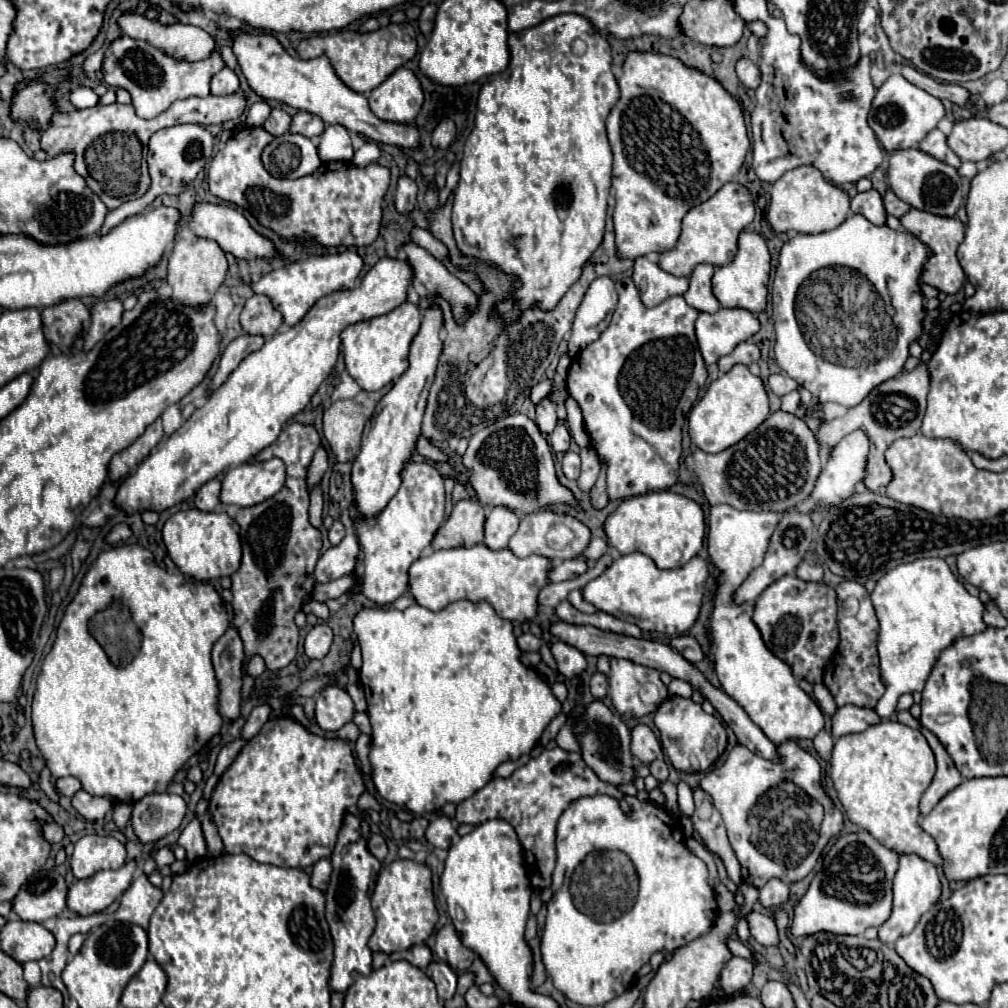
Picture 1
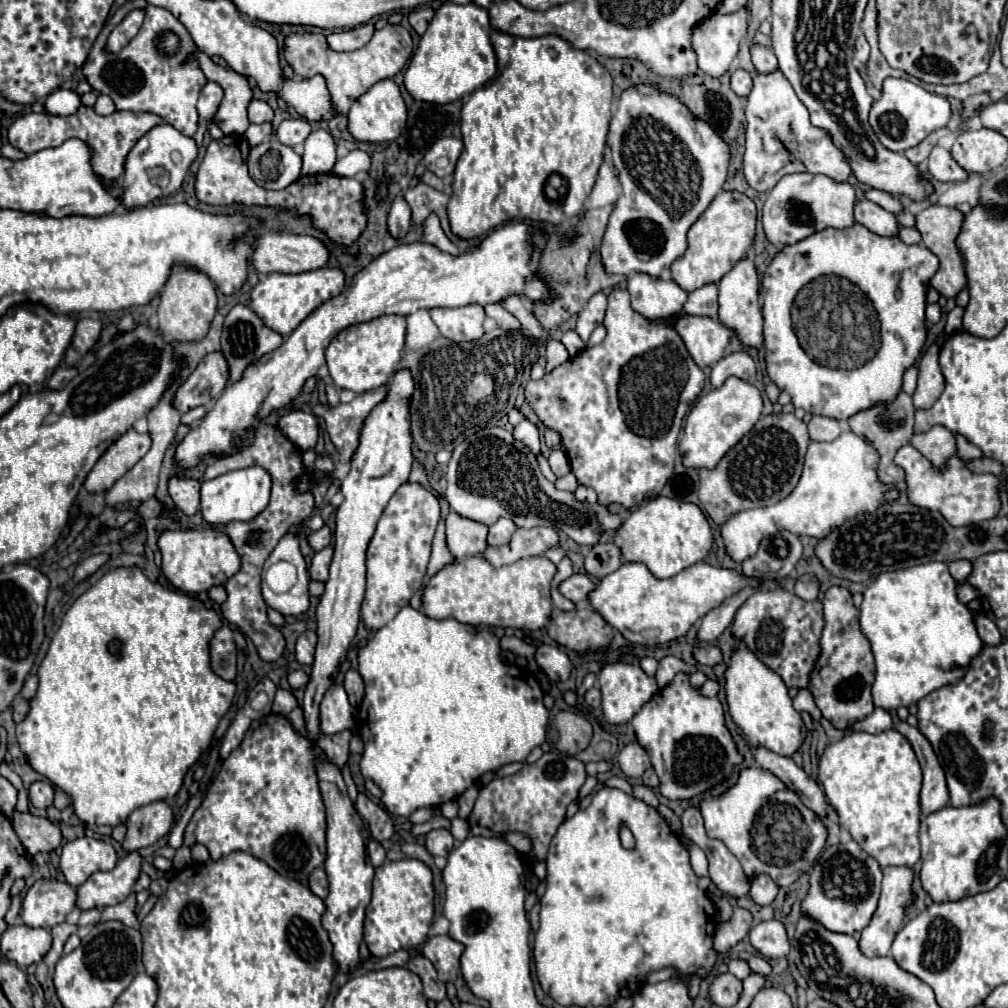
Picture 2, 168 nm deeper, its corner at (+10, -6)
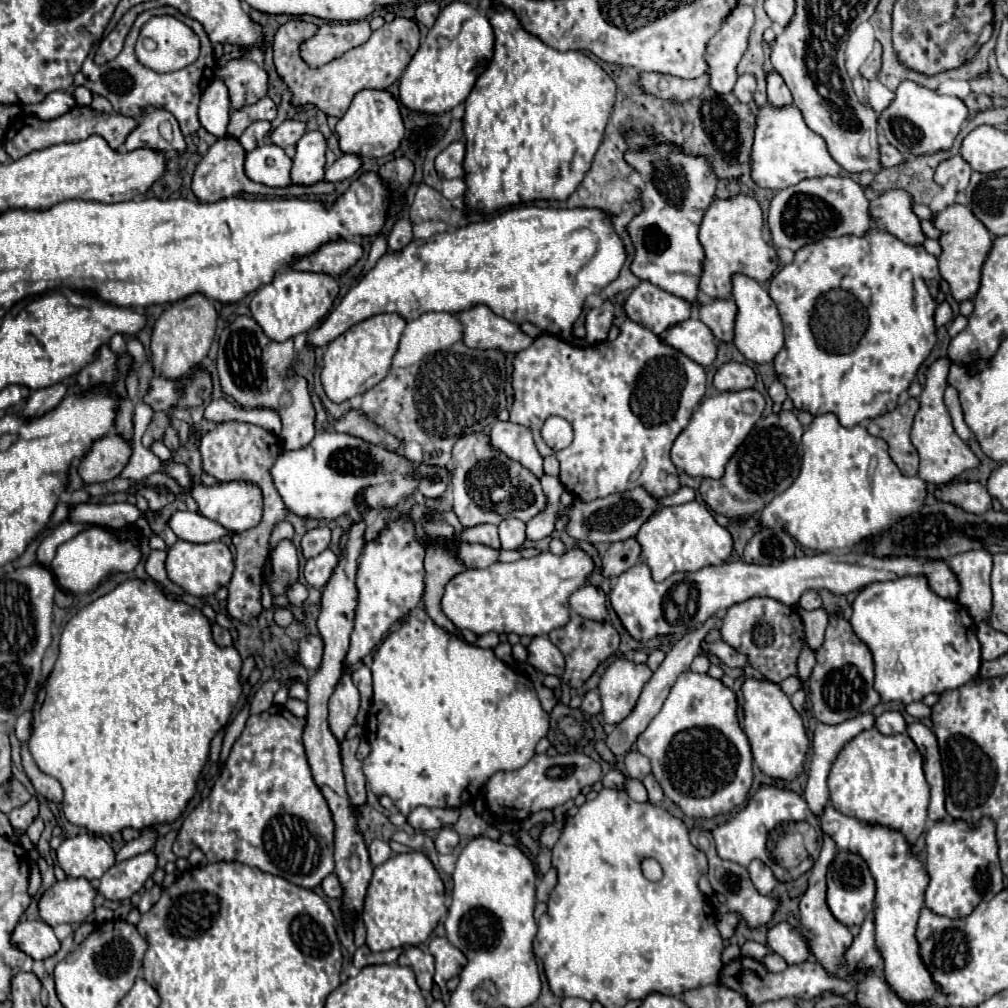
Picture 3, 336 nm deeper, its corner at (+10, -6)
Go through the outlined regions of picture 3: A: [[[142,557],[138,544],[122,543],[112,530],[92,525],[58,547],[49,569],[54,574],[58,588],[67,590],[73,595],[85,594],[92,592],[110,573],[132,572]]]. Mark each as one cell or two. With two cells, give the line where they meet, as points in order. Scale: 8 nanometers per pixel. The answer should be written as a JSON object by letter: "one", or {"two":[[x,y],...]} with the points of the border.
{"A":"one"}

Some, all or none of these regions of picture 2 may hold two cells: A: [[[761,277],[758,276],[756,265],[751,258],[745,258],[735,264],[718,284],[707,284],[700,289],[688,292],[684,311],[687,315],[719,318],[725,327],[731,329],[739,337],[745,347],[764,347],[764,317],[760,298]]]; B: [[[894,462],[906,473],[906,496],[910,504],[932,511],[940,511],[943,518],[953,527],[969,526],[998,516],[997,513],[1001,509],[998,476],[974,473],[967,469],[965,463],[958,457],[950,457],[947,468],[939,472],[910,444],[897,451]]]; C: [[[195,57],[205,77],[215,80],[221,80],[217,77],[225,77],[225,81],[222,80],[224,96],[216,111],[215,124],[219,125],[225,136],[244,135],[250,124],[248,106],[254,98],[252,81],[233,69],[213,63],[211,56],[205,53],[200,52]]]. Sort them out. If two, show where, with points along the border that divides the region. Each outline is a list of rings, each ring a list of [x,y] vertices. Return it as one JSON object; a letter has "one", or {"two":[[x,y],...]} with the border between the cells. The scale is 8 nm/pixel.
{"A":{"two":[[717,284],[717,301],[718,317]]},"B":"one","C":"one"}

